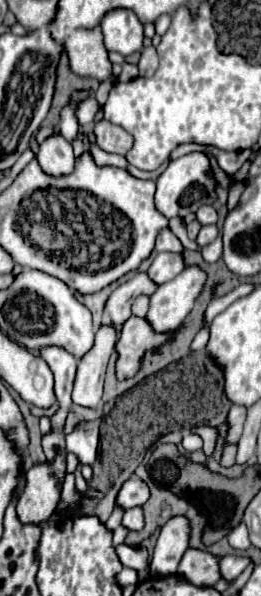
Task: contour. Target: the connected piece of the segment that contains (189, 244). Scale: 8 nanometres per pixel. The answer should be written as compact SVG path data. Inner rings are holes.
M175 217L169 220L169 229L179 238L184 248L196 250L196 242L190 240L186 234L186 223L182 218Z

